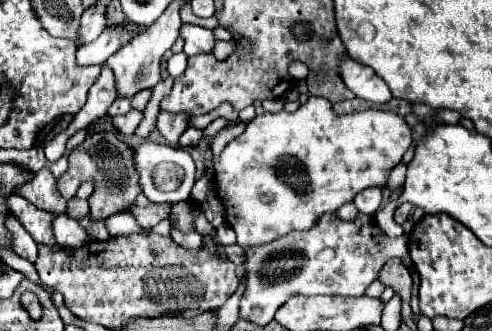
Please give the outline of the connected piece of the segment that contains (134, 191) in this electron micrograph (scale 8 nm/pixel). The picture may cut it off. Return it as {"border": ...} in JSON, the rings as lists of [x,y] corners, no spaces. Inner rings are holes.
{"border":[[[96,129],[92,131],[84,143],[74,147],[68,155],[68,169],[58,177],[58,189],[66,199],[72,199],[78,191],[78,187],[84,181],[94,181],[94,191],[88,199],[90,213],[94,219],[116,215],[124,209],[128,209],[136,197],[142,193],[140,187],[140,175],[136,169],[136,155],[134,149],[120,137],[116,129]]]}

